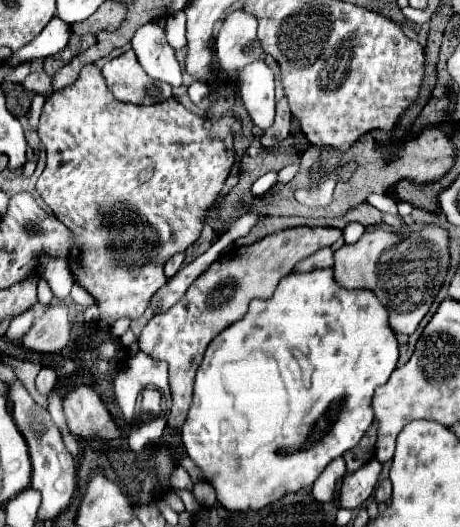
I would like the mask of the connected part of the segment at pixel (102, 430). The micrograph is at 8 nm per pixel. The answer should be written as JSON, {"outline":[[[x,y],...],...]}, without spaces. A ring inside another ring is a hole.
{"outline":[[[86,386],[70,392],[64,400],[64,414],[68,420],[68,428],[74,436],[94,438],[100,436],[104,440],[116,440],[118,428],[102,404],[100,396]]]}

